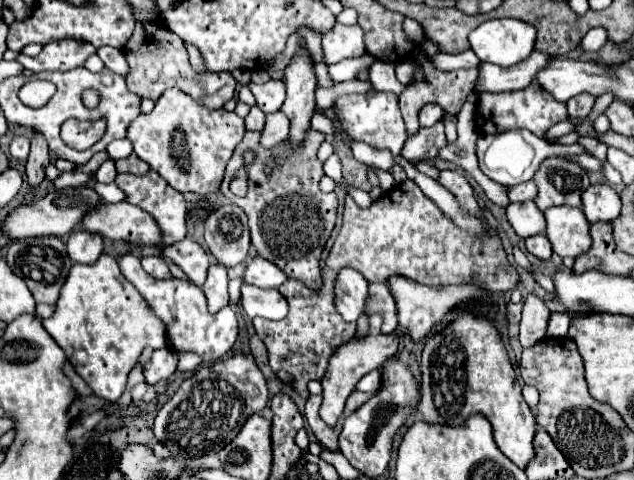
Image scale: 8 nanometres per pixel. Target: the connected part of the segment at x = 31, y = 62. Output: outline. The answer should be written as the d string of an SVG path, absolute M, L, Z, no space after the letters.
M59 39L51 41L43 47L43 51L37 57L25 57L17 55L17 61L31 71L65 71L73 67L81 67L83 61L95 53L95 47L85 41L75 39Z

